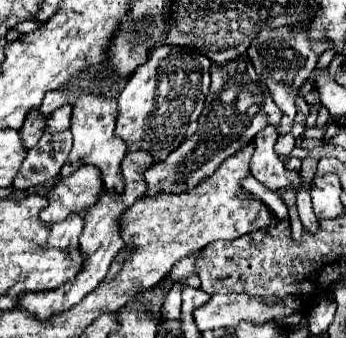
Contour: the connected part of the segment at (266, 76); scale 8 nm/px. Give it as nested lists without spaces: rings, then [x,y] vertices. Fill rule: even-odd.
[[[263,29],[253,43],[255,45],[247,49],[247,57],[253,63],[255,71],[259,73],[261,81],[267,85],[275,105],[283,111],[283,117],[279,123],[279,135],[285,135],[291,131],[293,117],[297,113],[295,97],[299,95],[299,89],[303,87],[303,83],[311,77],[319,55],[325,49],[329,49],[329,43],[311,41],[309,31],[295,31],[295,29]]]

